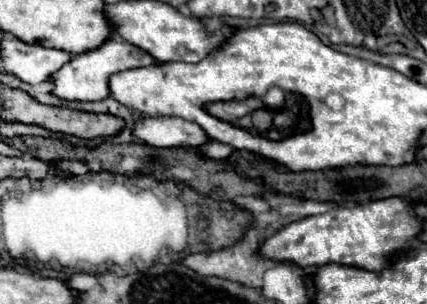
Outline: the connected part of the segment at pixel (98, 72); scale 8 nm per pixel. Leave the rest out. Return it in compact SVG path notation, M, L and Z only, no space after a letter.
M113 36L97 50L77 54L73 56L71 62L67 62L59 72L53 74L53 84L57 94L63 100L81 100L81 102L99 102L109 98L109 76L113 72L123 72L129 68L143 68L145 64L157 64L149 52L141 52L141 48L133 48L133 44L128 43L120 36Z

